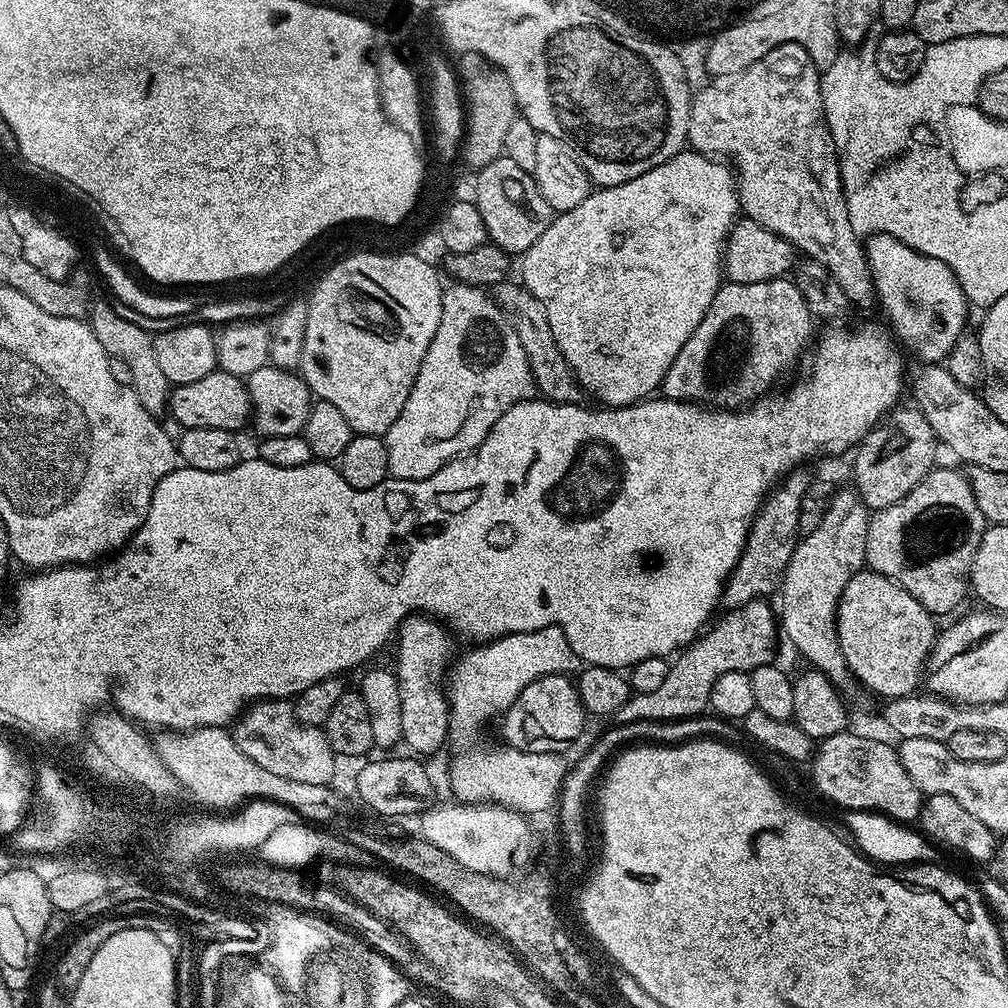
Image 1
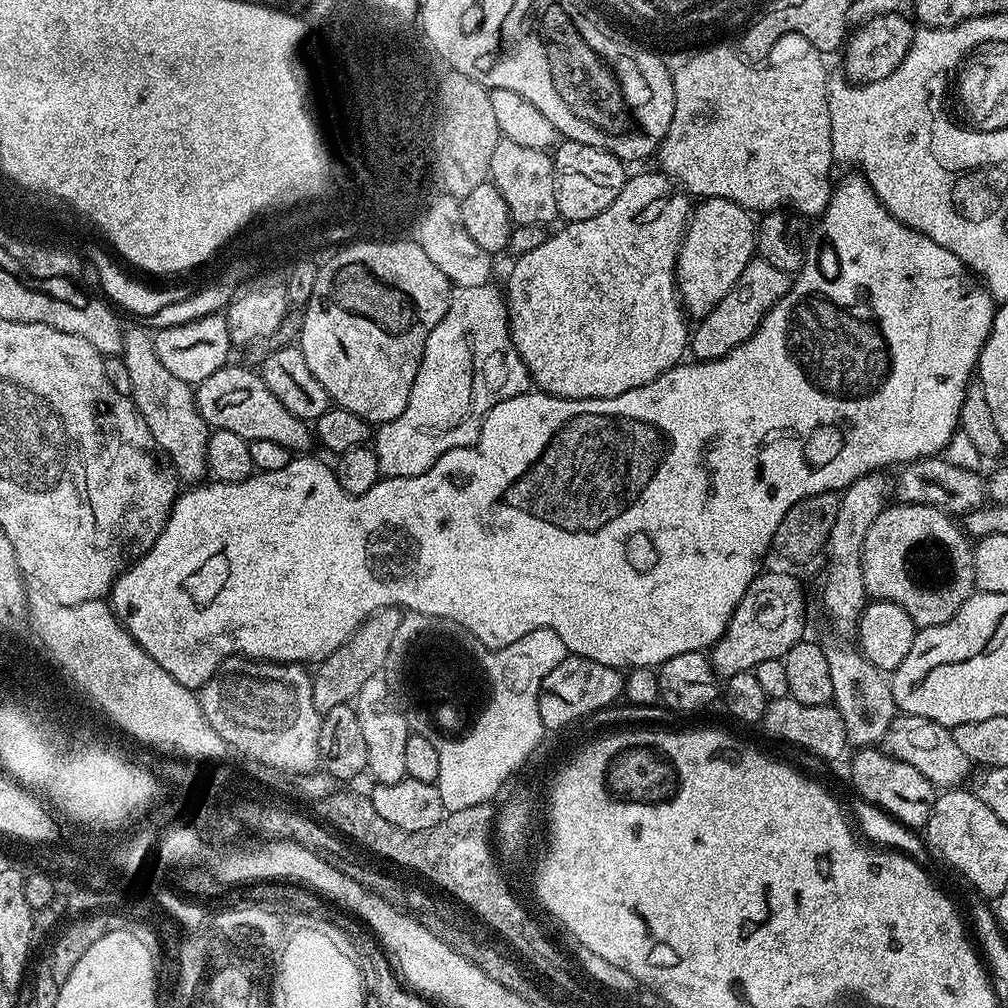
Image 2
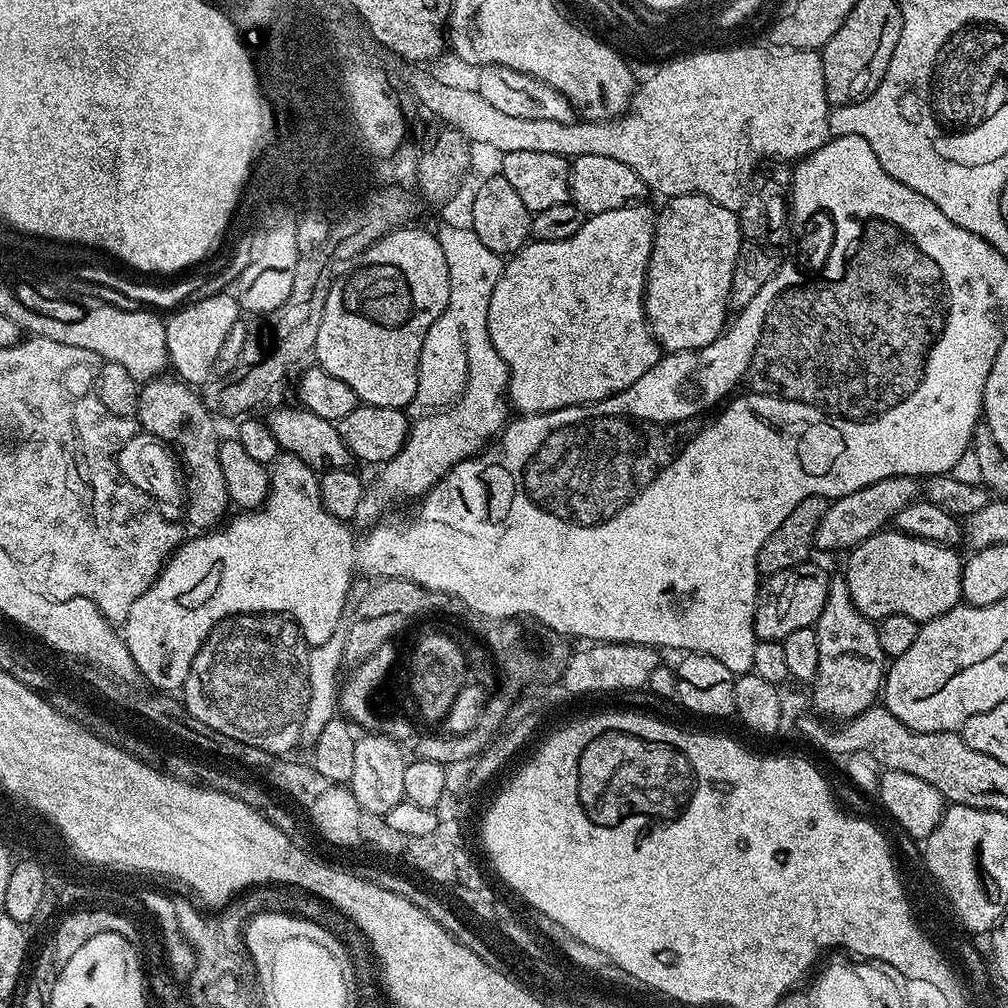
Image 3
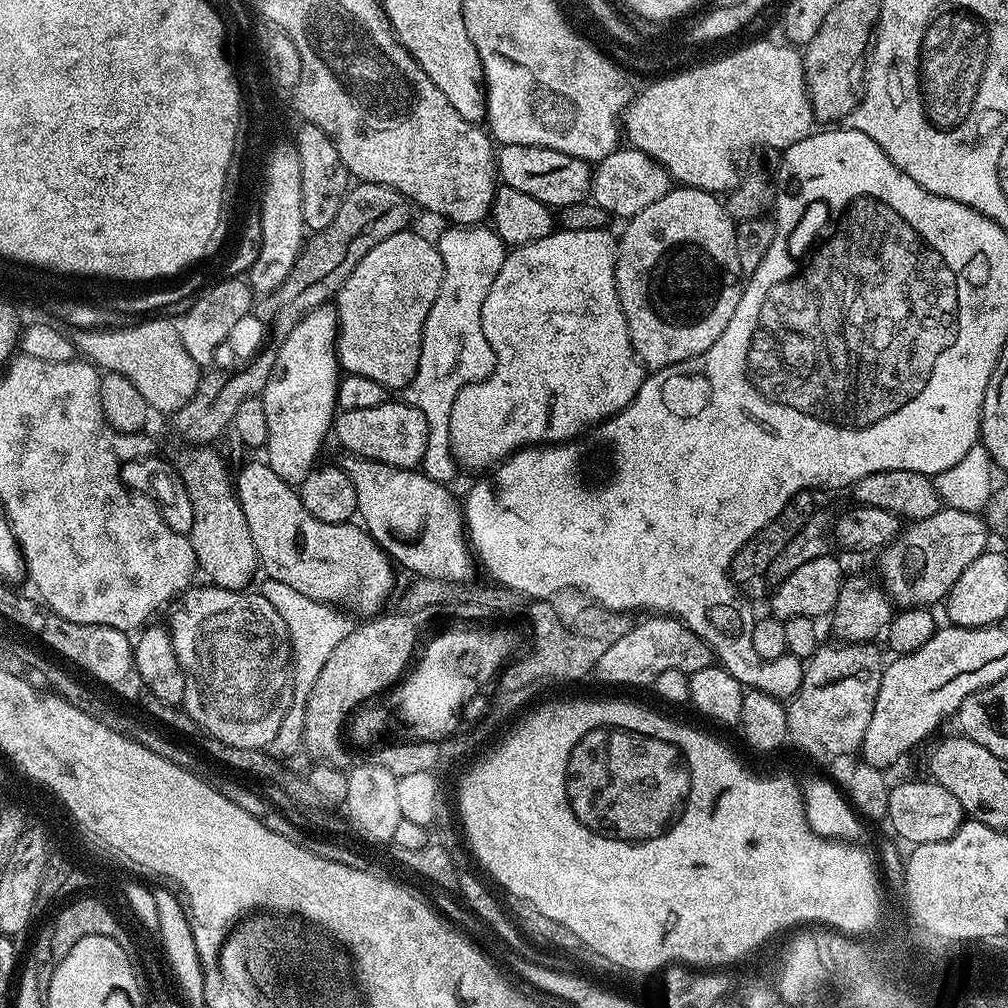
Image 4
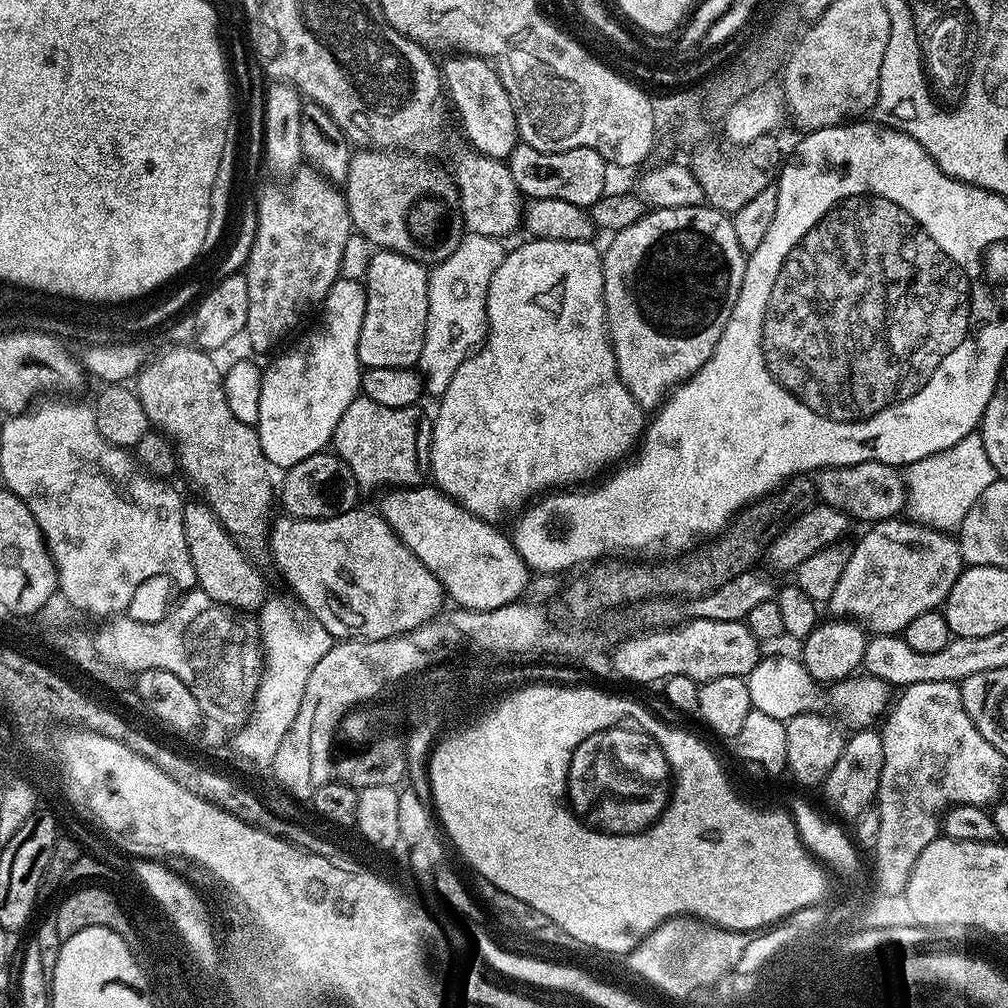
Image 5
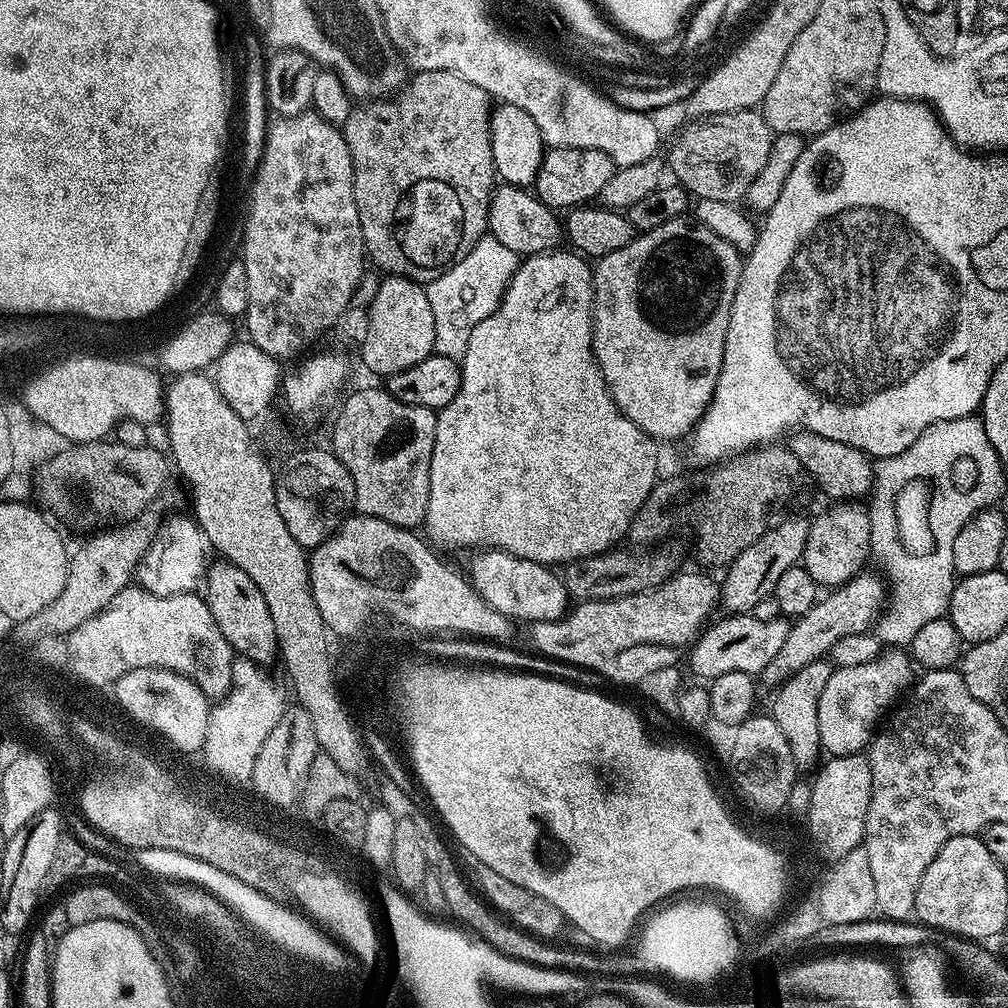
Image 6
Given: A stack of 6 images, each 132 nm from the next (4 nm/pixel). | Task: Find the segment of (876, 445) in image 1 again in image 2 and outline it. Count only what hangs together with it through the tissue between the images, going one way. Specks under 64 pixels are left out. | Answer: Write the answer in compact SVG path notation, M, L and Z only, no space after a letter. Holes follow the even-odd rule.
M880 470L868 472L840 492L838 518L834 518L834 526L830 530L826 545L828 565L824 568L824 608L828 611L832 628L836 632L855 633L860 626L860 615L864 613L865 603L869 599L862 582L862 542L870 526L874 526L874 518L878 518L878 514L890 500L890 480L884 475Z

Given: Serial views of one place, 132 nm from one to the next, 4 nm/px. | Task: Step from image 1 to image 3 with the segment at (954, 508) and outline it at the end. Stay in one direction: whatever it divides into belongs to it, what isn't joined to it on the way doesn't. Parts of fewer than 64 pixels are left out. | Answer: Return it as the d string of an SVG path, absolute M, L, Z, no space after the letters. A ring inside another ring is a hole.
M881 530L847 553L848 565L842 572L842 578L850 586L850 598L854 606L858 606L858 610L866 619L879 622L887 616L902 614L906 618L914 618L917 622L927 622L946 614L961 603L964 565L962 556L956 551L955 547L935 544L917 536L907 536L904 532Z

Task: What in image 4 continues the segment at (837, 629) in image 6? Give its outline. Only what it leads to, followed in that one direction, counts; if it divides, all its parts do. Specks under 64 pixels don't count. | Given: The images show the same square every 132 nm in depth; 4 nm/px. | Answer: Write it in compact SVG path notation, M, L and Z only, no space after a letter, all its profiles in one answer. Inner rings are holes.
M947 506L941 507L941 510L938 514L931 515L930 518L924 520L913 521L910 525L905 527L902 537L899 537L892 544L888 544L887 547L879 551L878 557L878 566L880 568L879 579L885 588L885 591L888 592L889 597L892 602L899 607L931 607L936 605L935 603L940 601L940 603L947 597L949 590L953 588L954 582L958 580L960 574L963 570L966 570L966 566L970 566L970 562L974 558L978 558L981 554L987 551L989 547L988 544L988 532L990 533L989 525L987 521L979 514L975 512L968 512L958 510L957 508L949 508Z

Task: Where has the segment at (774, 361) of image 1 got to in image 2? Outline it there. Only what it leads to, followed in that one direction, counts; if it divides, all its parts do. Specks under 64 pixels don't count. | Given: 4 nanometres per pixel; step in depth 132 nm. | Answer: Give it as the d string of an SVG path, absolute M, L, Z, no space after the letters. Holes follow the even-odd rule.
M753 258L746 270L742 270L738 282L734 282L730 294L726 294L726 298L722 298L722 302L718 302L718 306L714 306L710 314L702 317L697 328L695 325L691 329L691 355L694 354L696 360L717 360L730 354L730 350L740 344L746 343L758 330L764 315L787 294L789 283L788 274L764 259Z

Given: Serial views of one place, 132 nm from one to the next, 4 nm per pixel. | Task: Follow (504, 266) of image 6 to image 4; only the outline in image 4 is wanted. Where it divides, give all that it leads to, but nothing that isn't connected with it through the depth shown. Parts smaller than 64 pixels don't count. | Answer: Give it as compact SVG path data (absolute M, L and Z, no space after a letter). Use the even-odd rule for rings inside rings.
M479 223L448 226L438 239L438 247L444 267L442 286L426 318L418 370L408 383L406 400L426 418L428 437L422 471L431 480L447 485L448 479L458 472L456 457L452 455L452 446L448 442L454 398L467 384L484 380L496 368L496 355L490 342L486 342L480 323L482 302L486 302L486 294L490 294L490 286L494 286L494 278L506 255L506 246L492 227Z

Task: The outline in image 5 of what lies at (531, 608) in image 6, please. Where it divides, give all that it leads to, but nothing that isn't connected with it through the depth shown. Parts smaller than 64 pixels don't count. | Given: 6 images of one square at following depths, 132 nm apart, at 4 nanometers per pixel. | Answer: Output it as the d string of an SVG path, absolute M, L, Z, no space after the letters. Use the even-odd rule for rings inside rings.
M417 486L415 488L394 488L383 493L378 507L379 516L394 530L401 542L438 578L444 587L447 599L453 605L468 608L472 612L498 610L507 604L515 604L524 595L530 579L527 562L516 553L511 539L499 532L495 523L470 514L458 502L454 502L445 492L435 486Z

